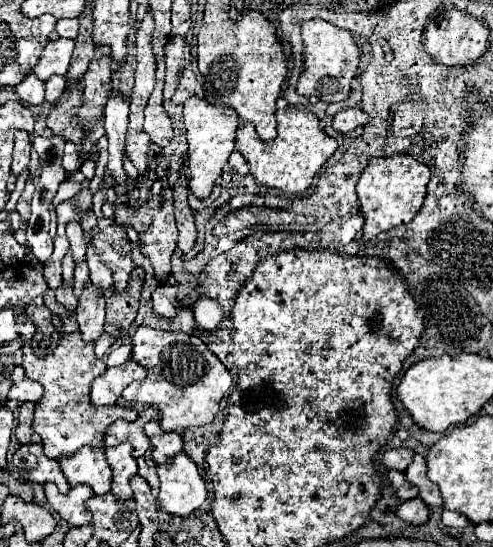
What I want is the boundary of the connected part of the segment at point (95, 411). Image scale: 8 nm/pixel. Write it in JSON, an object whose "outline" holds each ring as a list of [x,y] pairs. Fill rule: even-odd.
{"outline":[[[81,332],[65,334],[59,346],[49,352],[45,358],[37,356],[31,346],[23,346],[23,368],[27,378],[43,384],[45,394],[37,402],[33,430],[43,438],[43,448],[49,458],[63,458],[77,452],[81,446],[103,446],[103,434],[109,424],[119,418],[135,420],[139,414],[131,408],[113,404],[113,406],[93,406],[89,400],[91,382],[107,370],[105,362],[99,360],[93,352],[93,342],[85,342]]]}

